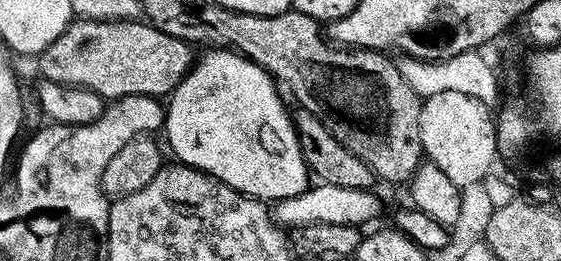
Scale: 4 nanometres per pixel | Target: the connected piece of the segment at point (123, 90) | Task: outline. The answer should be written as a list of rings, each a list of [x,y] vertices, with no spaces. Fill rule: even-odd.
[[[76,18],[53,45],[39,52],[37,62],[46,82],[82,87],[107,101],[130,95],[167,97],[191,70],[197,58],[191,51],[192,44],[169,37],[146,21],[110,23]]]

